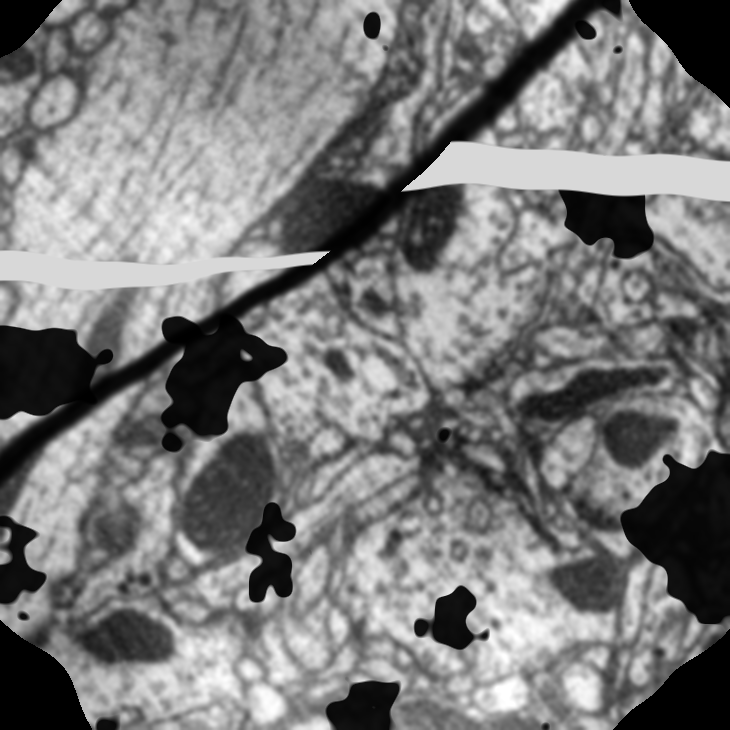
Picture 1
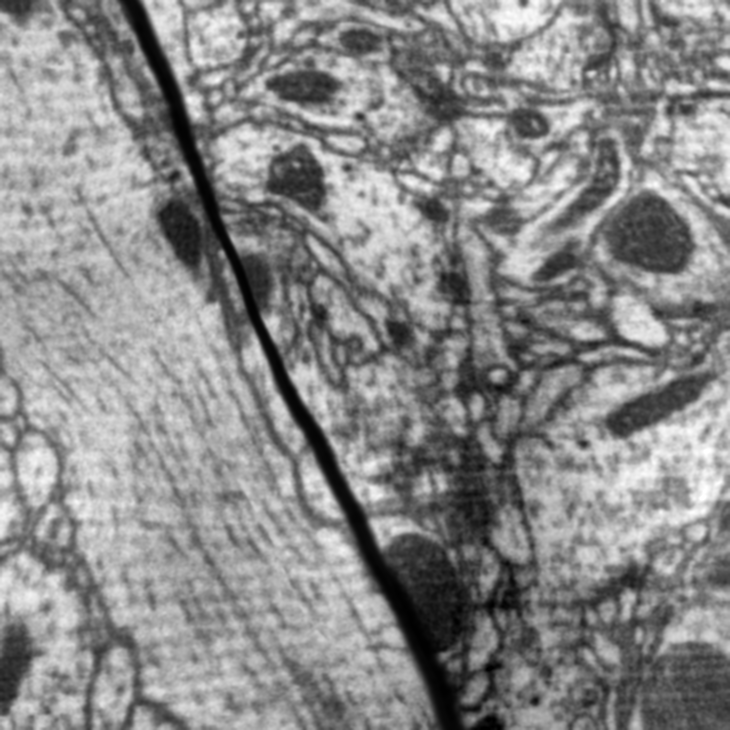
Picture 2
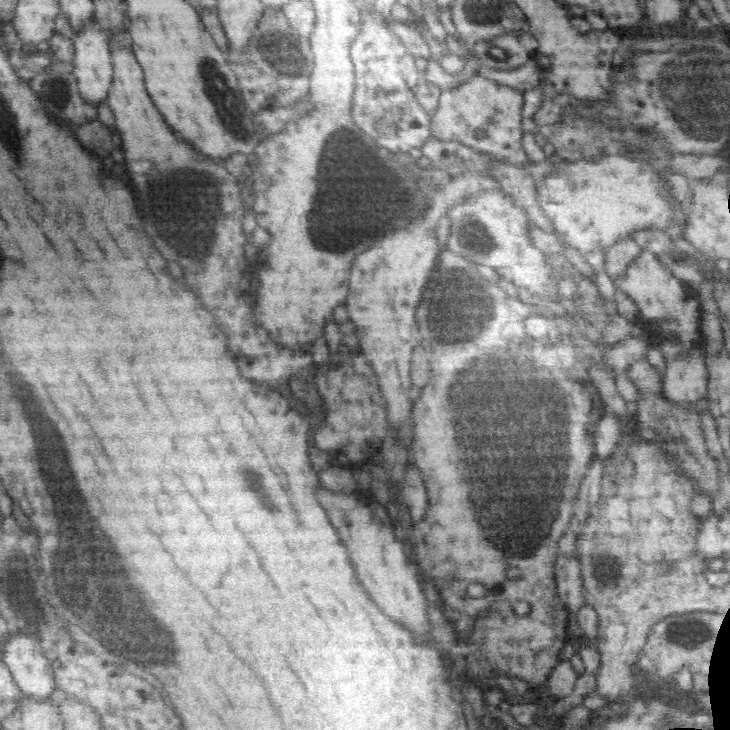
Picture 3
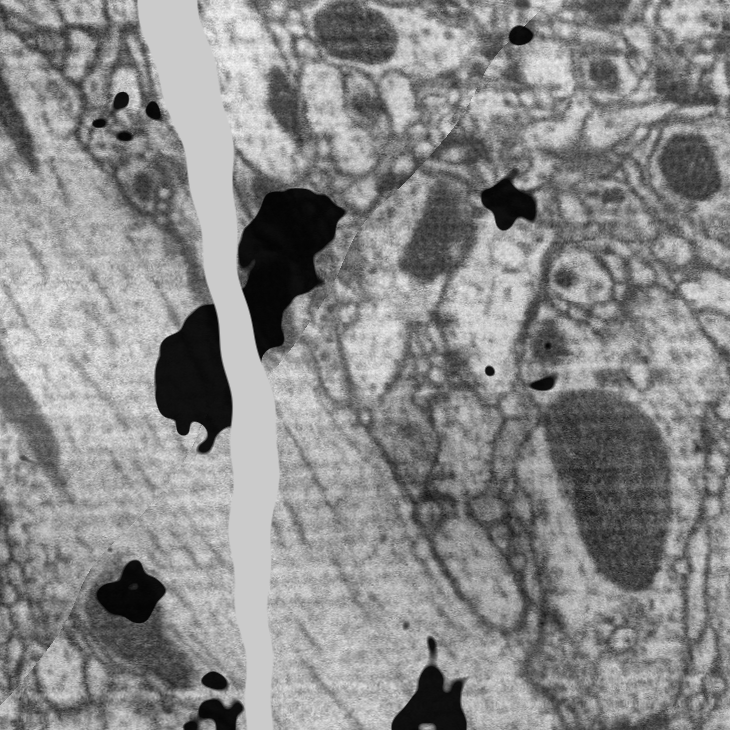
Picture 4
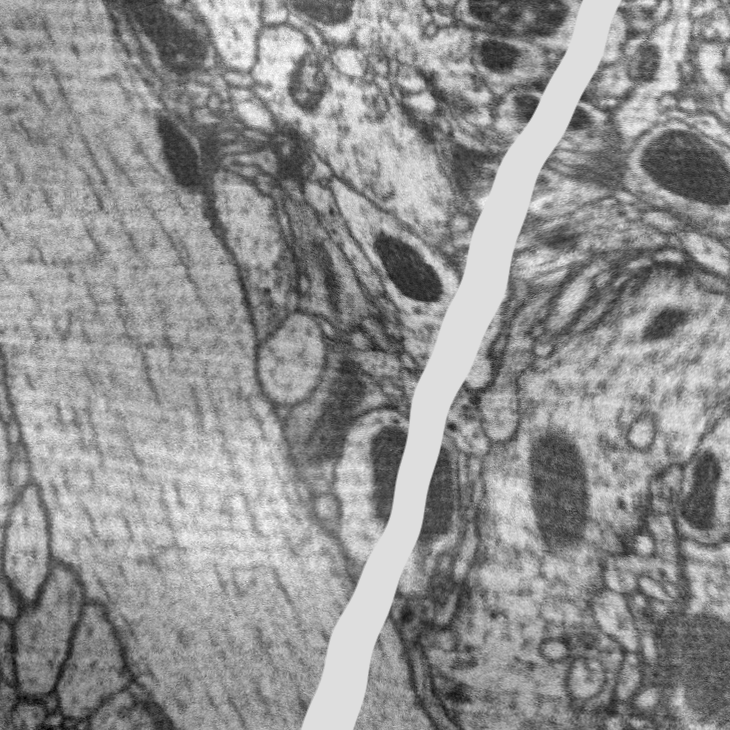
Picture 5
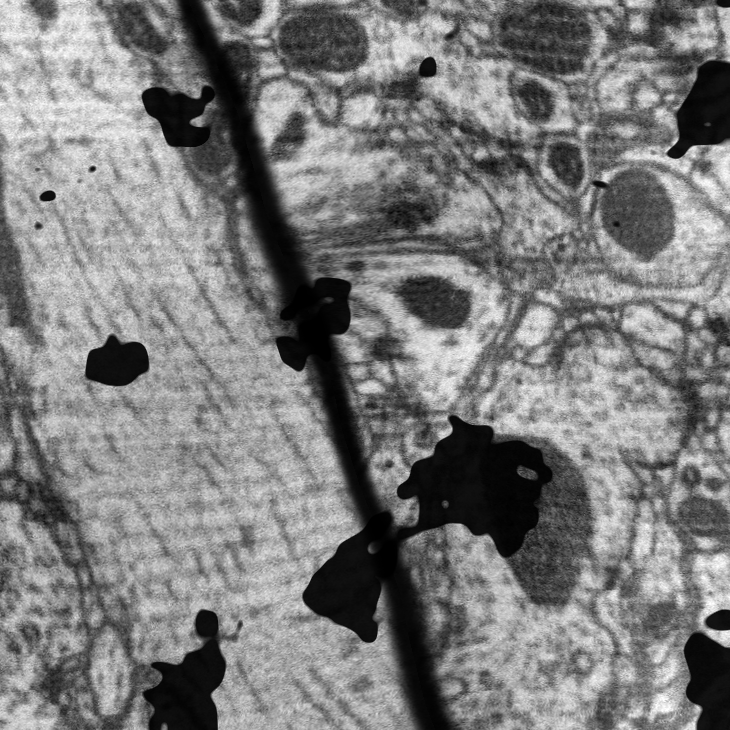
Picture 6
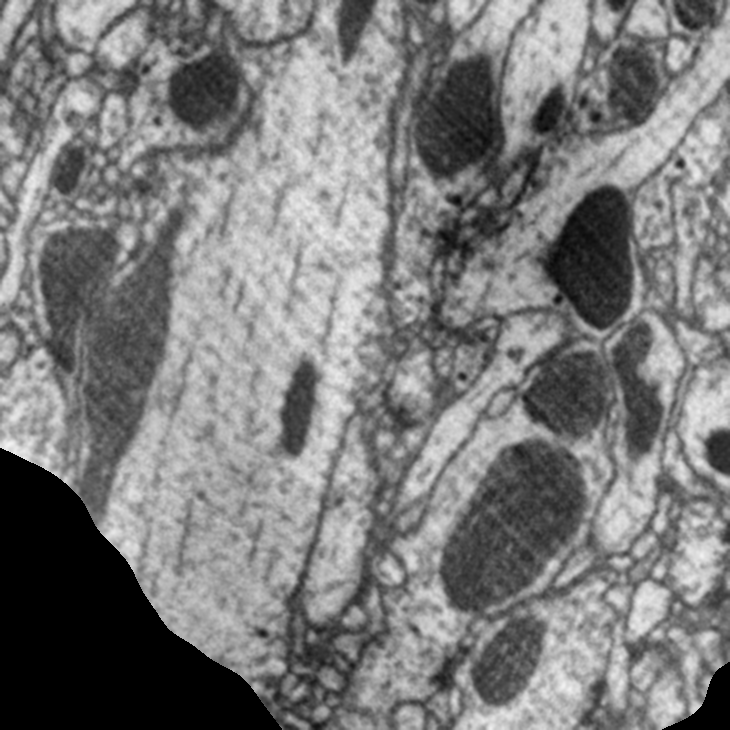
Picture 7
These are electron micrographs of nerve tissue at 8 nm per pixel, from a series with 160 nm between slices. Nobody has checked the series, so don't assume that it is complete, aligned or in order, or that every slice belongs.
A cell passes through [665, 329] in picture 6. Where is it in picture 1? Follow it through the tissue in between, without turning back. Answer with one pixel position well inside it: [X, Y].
[566, 456]

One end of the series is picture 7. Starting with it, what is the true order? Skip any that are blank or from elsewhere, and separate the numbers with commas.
7, 3, 4, 6, 5, 2, 1

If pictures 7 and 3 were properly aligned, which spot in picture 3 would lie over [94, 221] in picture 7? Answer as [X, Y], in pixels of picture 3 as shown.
[1, 532]

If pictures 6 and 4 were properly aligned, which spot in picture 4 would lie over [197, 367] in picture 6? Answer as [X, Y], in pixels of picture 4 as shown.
[148, 387]

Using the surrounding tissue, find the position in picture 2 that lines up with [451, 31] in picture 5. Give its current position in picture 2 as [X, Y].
[486, 117]

